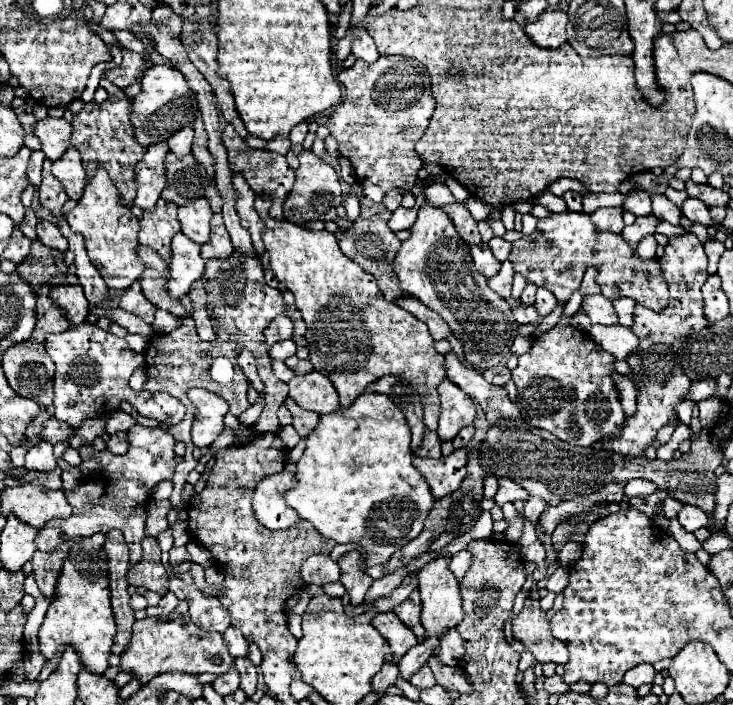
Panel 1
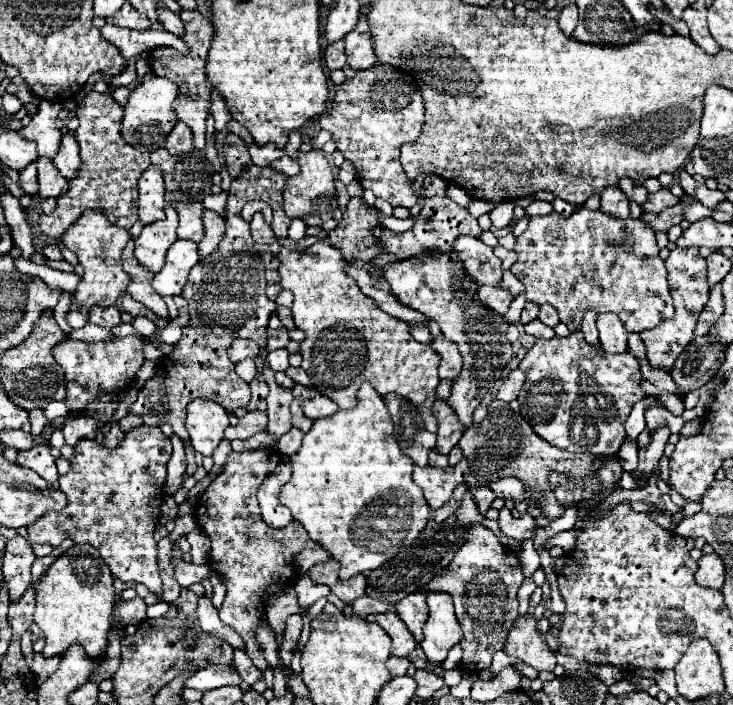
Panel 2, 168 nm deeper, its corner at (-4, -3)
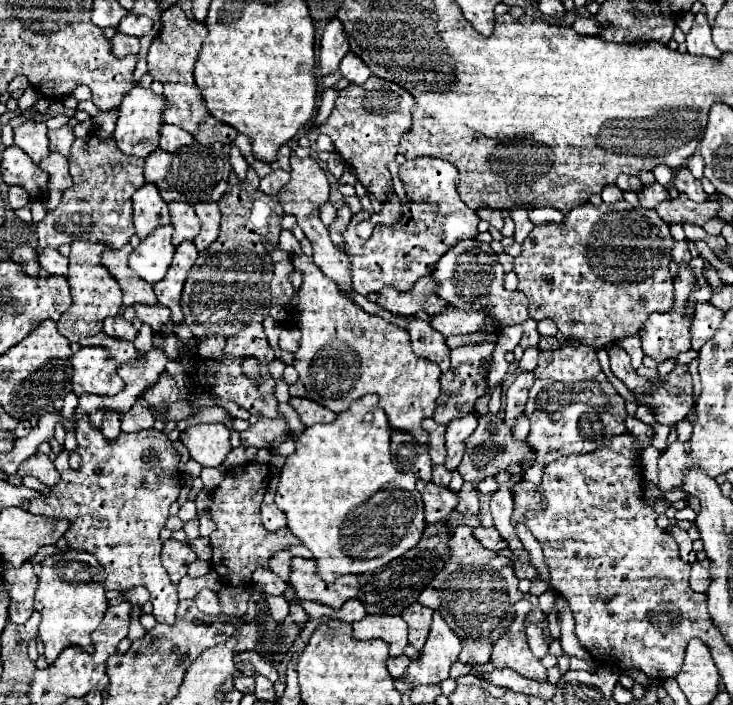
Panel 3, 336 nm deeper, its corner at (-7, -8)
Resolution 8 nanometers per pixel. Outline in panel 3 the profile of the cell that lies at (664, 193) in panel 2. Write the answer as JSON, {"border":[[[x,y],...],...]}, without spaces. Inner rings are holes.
{"border":[[[654,182],[654,184],[646,186],[646,188],[642,188],[638,192],[638,198],[640,198],[640,204],[644,208],[656,208],[660,202],[670,200],[670,194],[668,194],[668,190],[664,186],[660,186],[658,182]]]}

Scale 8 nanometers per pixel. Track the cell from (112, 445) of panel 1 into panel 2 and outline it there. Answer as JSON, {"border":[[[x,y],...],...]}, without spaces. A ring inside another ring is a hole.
{"border":[[[113,423],[113,425],[111,425],[111,429],[109,429],[109,433],[107,433],[107,435],[105,435],[105,439],[103,439],[103,445],[105,445],[105,447],[109,447],[109,449],[113,449],[113,447],[123,439],[123,437],[125,437],[125,433],[121,431],[121,427],[119,427],[117,423]]]}

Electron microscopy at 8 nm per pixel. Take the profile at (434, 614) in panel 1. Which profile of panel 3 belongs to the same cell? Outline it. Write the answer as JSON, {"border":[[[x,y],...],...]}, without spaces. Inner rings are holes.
{"border":[[[434,612],[432,630],[424,648],[420,650],[420,660],[408,666],[408,670],[404,672],[404,680],[408,680],[412,686],[440,684],[448,678],[448,670],[458,660],[460,650],[460,638],[452,632],[440,612]]]}

